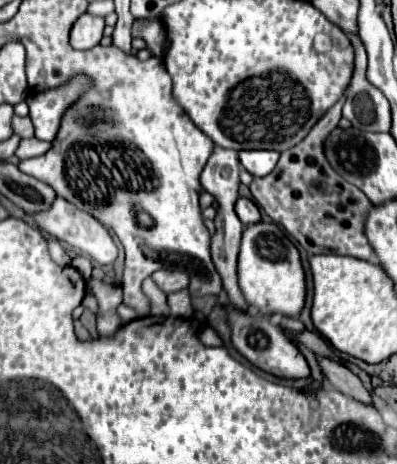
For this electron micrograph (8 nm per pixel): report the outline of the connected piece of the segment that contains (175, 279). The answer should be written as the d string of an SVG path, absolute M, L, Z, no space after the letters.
M160 269L160 271L152 273L152 279L154 279L154 283L156 283L156 285L166 293L166 295L188 287L186 273L182 273L182 271L168 271L168 269Z

